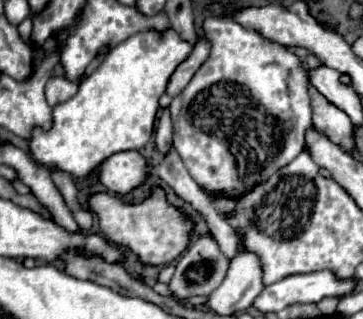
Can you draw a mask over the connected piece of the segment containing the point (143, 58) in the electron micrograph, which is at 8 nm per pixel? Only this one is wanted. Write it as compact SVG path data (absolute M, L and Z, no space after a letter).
M175 30L165 32L139 32L125 42L117 44L101 62L101 66L83 82L73 98L63 104L53 106L53 124L51 130L35 128L29 138L29 154L41 166L47 166L51 172L59 170L69 174L75 182L83 182L93 174L111 154L125 150L141 150L153 134L153 122L159 110L159 96L165 92L167 80L191 52L191 44L183 42Z

